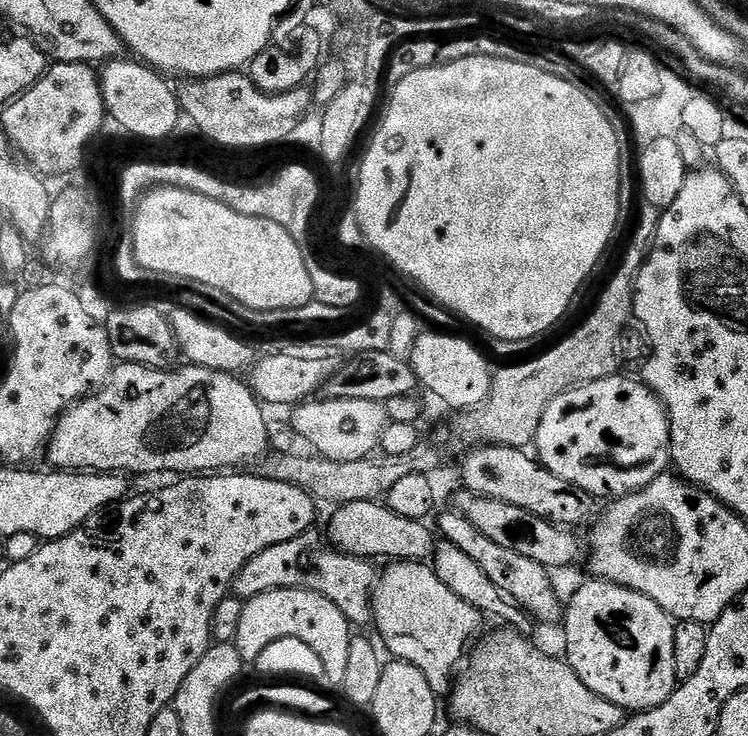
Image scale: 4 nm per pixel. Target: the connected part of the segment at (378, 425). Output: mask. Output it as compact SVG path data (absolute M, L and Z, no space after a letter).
M329 400L305 402L293 407L292 428L309 444L315 455L334 462L354 462L373 455L380 448L384 427L390 423L383 404L369 400Z

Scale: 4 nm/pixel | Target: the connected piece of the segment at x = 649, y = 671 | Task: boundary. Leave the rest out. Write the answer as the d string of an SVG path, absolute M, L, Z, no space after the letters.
M588 578L588 581L577 590L572 596L572 601L567 601L566 607L562 612L562 629L564 628L564 648L566 659L569 666L574 670L574 674L578 674L578 678L582 678L582 682L586 682L586 686L590 686L590 690L594 690L594 694L598 694L602 698L606 698L610 702L614 702L622 709L629 713L646 712L649 708L657 708L662 706L662 702L666 702L666 698L670 698L670 694L676 691L678 681L674 674L674 630L676 624L672 617L666 614L666 610L662 610L662 606L658 606L658 602L654 602L650 598L646 598L646 594L638 594L629 588L623 588L617 584L612 584L608 580L599 578Z

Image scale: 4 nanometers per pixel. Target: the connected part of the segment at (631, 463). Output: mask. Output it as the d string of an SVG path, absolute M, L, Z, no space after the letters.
M624 375L607 376L598 382L580 384L577 388L568 388L558 394L558 398L554 398L554 402L550 402L546 408L534 441L535 455L543 468L597 498L619 498L634 494L650 486L654 478L665 475L670 468L672 443L668 412L643 380L631 380Z

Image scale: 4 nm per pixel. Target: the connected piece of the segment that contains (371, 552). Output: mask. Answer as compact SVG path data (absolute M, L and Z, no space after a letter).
M359 500L349 504L341 504L336 513L328 520L327 539L331 547L351 556L359 556L362 560L377 562L395 562L398 560L418 560L428 562L436 551L438 536L427 528L423 520L402 518L401 515L388 508L387 503L375 500Z

